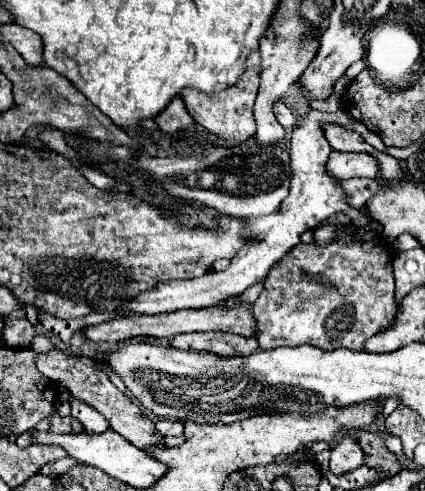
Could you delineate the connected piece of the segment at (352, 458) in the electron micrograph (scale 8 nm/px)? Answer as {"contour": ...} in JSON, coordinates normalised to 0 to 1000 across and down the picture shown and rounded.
{"contour":[[[807,890],[779,919],[779,963],[807,967],[854,947],[854,919],[826,890]]]}

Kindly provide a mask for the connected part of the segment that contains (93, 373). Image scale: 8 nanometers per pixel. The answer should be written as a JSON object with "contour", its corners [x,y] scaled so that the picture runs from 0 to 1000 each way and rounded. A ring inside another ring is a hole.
{"contour":[[[120,715],[120,719],[101,719],[92,723],[92,739],[87,739],[92,756],[115,768],[129,780],[144,780],[148,788],[158,788],[167,796],[167,804],[176,804],[181,813],[195,813],[200,821],[209,821],[214,829],[224,829],[238,845],[247,845],[247,853],[261,862],[261,874],[275,878],[280,886],[289,886],[294,894],[304,894],[308,902],[318,902],[327,914],[346,919],[360,910],[388,910],[384,886],[369,882],[365,862],[346,849],[346,841],[332,841],[327,825],[313,821],[313,813],[304,813],[299,804],[289,804],[261,776],[256,768],[224,747],[224,735],[209,727],[158,727],[144,715]]]}

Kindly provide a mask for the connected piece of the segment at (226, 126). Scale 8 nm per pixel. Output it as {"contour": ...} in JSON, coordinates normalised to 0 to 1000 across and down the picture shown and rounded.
{"contour":[[[595,100],[576,124],[576,145],[548,177],[534,177],[525,189],[478,189],[449,177],[426,185],[426,202],[459,251],[478,255],[487,267],[525,279],[539,291],[576,291],[600,271],[595,246],[595,210],[609,181],[609,100]]]}

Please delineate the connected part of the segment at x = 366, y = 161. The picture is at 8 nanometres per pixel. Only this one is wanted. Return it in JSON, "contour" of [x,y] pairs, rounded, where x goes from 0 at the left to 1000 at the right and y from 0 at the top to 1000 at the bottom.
{"contour":[[[779,308],[769,324],[769,352],[798,369],[826,360],[887,360],[892,340],[864,312],[798,312]]]}

